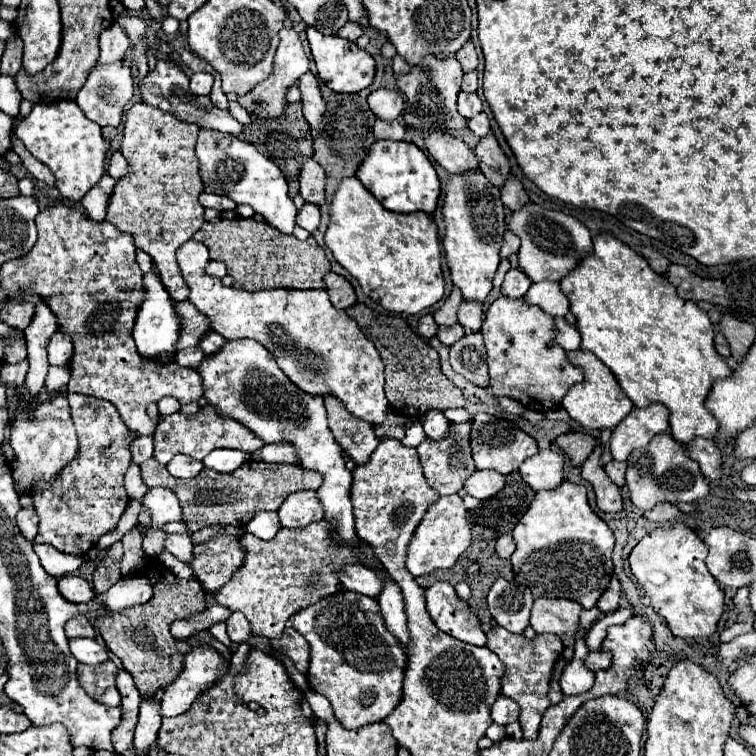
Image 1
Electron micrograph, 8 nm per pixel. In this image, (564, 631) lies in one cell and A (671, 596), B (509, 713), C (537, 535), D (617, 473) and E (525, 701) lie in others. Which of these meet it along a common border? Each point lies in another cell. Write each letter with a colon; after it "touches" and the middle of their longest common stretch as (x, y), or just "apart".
A: apart
B: apart
C: touches (561, 598)
D: apart
E: touches (556, 635)

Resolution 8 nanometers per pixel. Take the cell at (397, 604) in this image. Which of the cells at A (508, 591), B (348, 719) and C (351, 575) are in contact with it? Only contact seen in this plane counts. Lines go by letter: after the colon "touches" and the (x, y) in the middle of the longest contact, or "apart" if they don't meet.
A: apart
B: touches (386, 625)
C: touches (381, 591)

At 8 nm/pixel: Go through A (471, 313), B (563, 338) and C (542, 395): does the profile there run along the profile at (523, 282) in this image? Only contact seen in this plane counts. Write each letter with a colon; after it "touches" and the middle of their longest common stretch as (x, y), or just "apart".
A: apart
B: apart
C: touches (510, 298)

